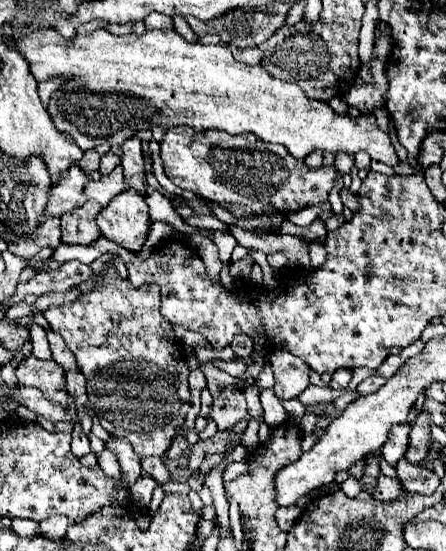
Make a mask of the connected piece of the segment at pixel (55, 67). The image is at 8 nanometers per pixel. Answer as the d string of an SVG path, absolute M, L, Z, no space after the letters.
M37 30L17 40L17 50L31 64L31 72L37 82L53 76L67 78L67 82L51 96L49 116L53 118L57 130L69 134L81 150L89 150L105 142L111 146L121 146L129 136L135 136L139 130L149 130L155 124L161 128L185 124L197 132L251 132L265 142L283 144L299 160L305 160L313 150L333 154L355 154L359 150L367 150L373 160L379 160L387 166L399 164L389 134L379 128L373 114L359 114L357 118L351 118L349 114L335 114L327 102L307 98L295 82L283 82L279 78L273 78L263 66L249 66L237 62L231 50L221 44L189 44L173 30L147 30L143 36L113 36L107 30L97 30L91 36L75 36L75 40L71 42L65 42L55 30Z

